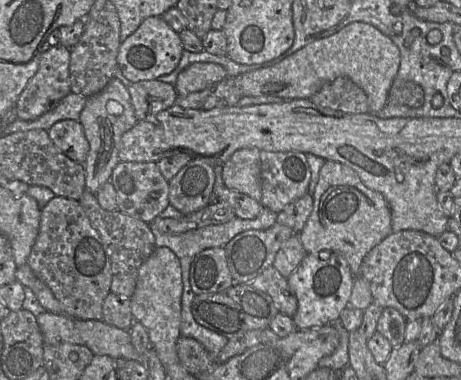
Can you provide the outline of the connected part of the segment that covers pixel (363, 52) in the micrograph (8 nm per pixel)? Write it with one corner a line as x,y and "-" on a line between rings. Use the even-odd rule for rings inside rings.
353,22
329,37
306,45
273,66
238,75
234,81
243,96
275,96
294,100
310,99
324,84
347,76
364,90
370,113
376,114
388,102
400,61
400,50
388,36
369,23

